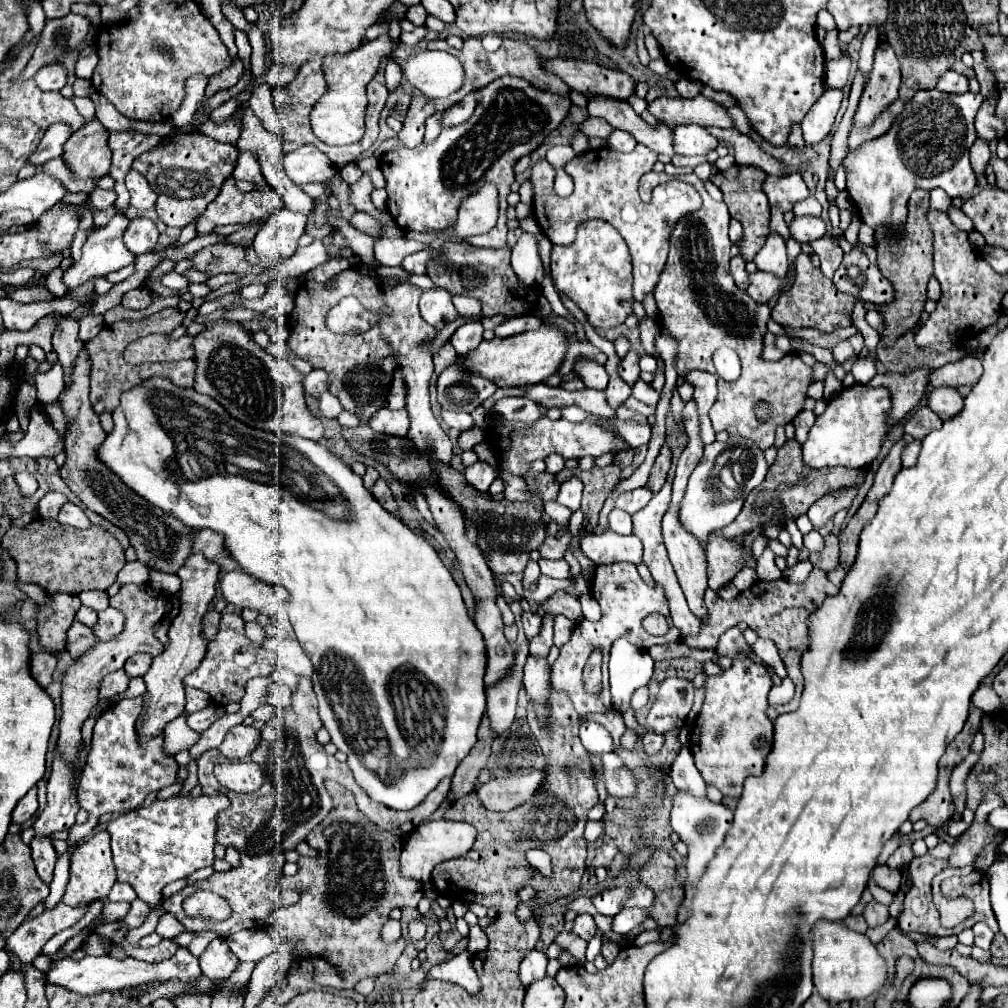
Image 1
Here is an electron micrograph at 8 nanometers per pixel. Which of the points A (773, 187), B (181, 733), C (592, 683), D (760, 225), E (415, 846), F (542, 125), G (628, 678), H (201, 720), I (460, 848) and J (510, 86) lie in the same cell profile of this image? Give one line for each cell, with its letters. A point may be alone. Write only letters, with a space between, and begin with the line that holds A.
A
B
C
D
E I
F J
G
H

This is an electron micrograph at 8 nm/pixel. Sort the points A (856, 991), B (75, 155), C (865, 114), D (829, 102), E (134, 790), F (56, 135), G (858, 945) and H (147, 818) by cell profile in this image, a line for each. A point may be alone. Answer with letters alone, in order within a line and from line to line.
A G
B
C
D
E
F
H

